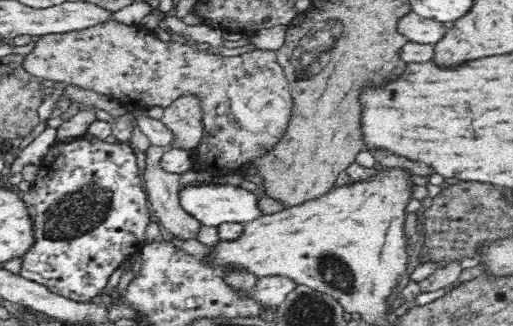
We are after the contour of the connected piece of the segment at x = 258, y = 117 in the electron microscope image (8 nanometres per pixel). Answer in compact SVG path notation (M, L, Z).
M112 18L105 24L95 24L95 26L83 28L83 30L41 36L35 42L35 48L29 52L29 56L25 60L25 68L29 69L29 73L33 73L33 76L37 76L47 83L54 84L59 82L67 85L73 83L102 95L111 94L111 96L118 98L127 109L143 110L151 106L161 106L161 108L165 109L172 106L175 100L179 100L181 96L194 96L198 100L202 125L200 143L194 148L194 164L197 166L195 170L202 171L208 175L208 178L210 178L210 175L242 172L243 168L249 168L249 164L252 164L255 160L260 160L263 156L267 156L271 150L275 150L275 146L281 142L281 138L287 134L287 126L289 126L291 110L293 110L293 96L291 96L289 81L284 68L278 63L276 51L256 48L254 51L246 52L239 56L224 56L221 53L210 54L207 49L203 50L203 48L198 48L197 44L191 44L180 39L163 42L163 40L157 38L153 30L148 29L143 24L127 26L123 22L115 22Z

